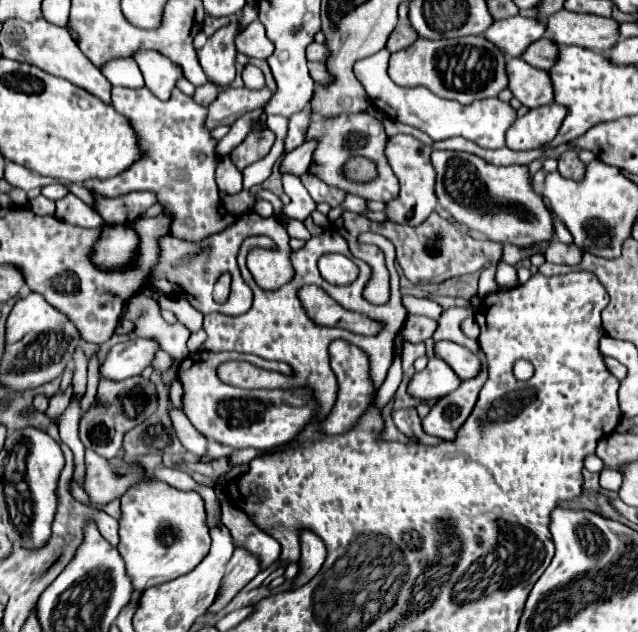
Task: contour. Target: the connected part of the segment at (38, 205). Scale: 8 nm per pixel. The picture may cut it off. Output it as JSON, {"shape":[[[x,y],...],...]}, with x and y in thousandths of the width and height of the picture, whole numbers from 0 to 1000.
{"shape":[[[60,309],[47,318],[47,331],[56,337],[56,340],[85,340],[88,328],[85,328],[85,318],[82,315],[72,315],[69,309]]]}

